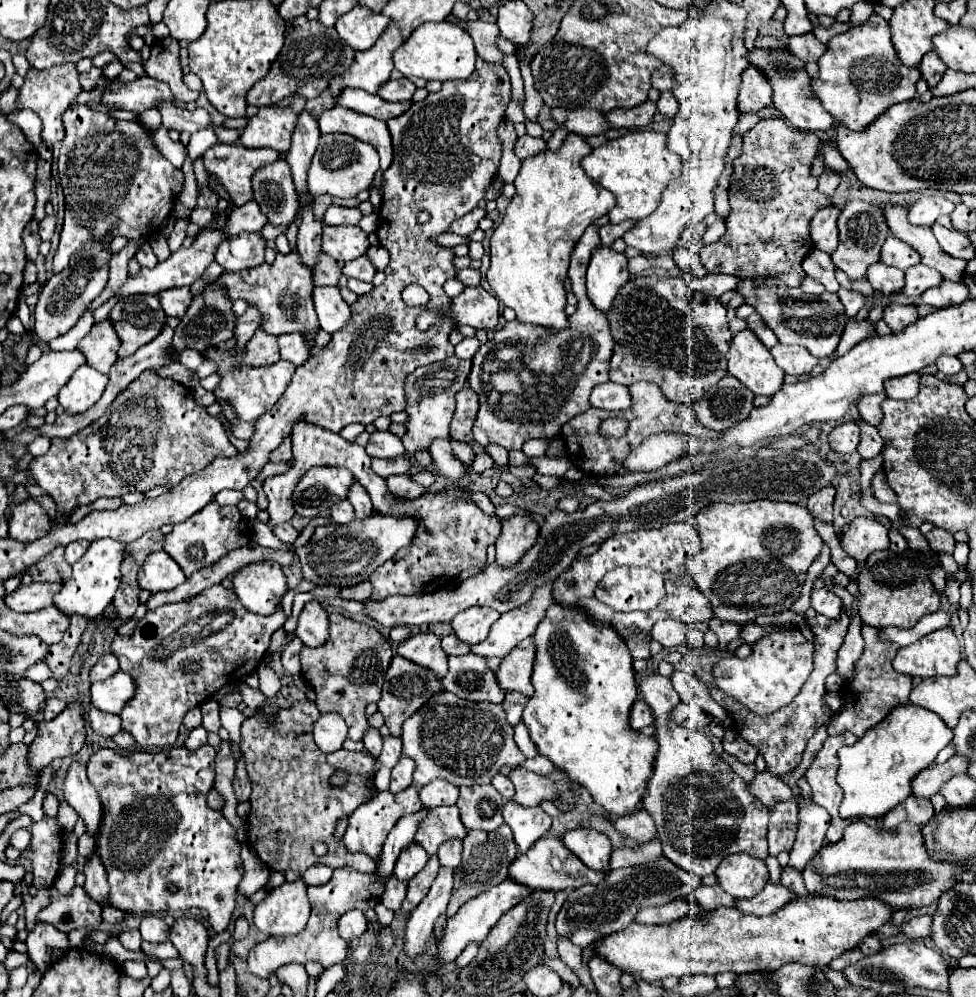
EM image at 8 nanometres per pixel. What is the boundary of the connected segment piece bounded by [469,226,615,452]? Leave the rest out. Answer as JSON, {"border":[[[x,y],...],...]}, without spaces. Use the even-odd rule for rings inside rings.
{"border":[[[589,226],[581,240],[577,242],[573,254],[571,254],[571,268],[569,268],[569,280],[573,284],[573,294],[577,296],[577,312],[569,316],[569,328],[553,332],[551,338],[537,338],[537,326],[525,324],[519,320],[507,322],[501,330],[495,332],[493,340],[489,340],[485,346],[479,346],[477,354],[473,356],[473,366],[469,374],[469,386],[479,396],[479,414],[473,426],[475,442],[481,446],[487,444],[499,444],[505,450],[521,450],[521,446],[531,438],[551,438],[561,432],[561,428],[577,414],[589,410],[589,394],[591,390],[609,380],[609,360],[613,352],[613,338],[609,334],[607,318],[601,310],[593,306],[585,292],[585,270],[589,264],[589,258],[593,250],[601,246],[597,226]],[[515,378],[519,380],[519,388],[513,388]]]}

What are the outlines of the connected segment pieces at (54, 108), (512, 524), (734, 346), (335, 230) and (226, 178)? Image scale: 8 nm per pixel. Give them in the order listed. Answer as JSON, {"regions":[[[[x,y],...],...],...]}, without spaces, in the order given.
{"regions":[[[[73,62],[67,64],[57,64],[51,66],[47,70],[37,70],[37,68],[29,68],[27,76],[25,76],[25,84],[19,90],[17,96],[17,108],[29,108],[33,110],[41,122],[43,122],[43,130],[41,130],[41,138],[45,144],[55,144],[61,142],[65,136],[63,130],[63,110],[73,102],[73,98],[81,92],[81,84],[79,84],[79,72],[75,68]]],[[[511,516],[505,518],[503,532],[497,538],[497,564],[503,568],[515,566],[525,552],[535,544],[539,534],[539,526],[525,516]]],[[[743,330],[733,336],[727,362],[729,374],[745,384],[753,394],[771,398],[781,390],[785,372],[775,364],[769,350],[751,330]]],[[[324,225],[321,235],[321,250],[337,262],[349,262],[365,254],[369,248],[367,234],[359,226]]],[[[215,144],[203,154],[205,170],[217,176],[235,206],[251,200],[251,176],[257,166],[279,158],[271,148],[245,148],[241,144]]]]}

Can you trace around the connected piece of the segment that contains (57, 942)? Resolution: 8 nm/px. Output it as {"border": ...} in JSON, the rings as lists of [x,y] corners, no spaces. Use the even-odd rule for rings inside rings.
{"border":[[[37,922],[35,928],[29,932],[25,944],[29,948],[27,950],[29,960],[41,972],[45,972],[45,968],[51,962],[49,950],[65,952],[69,948],[69,938],[67,938],[67,934],[59,934],[59,930],[53,930],[53,924],[49,924],[49,922]]]}

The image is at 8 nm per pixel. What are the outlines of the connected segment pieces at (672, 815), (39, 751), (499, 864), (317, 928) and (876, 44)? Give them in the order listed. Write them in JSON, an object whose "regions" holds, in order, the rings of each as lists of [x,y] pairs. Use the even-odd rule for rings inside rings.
{"regions":[[[[651,674],[641,682],[641,692],[657,714],[659,752],[643,804],[655,820],[663,856],[699,878],[713,874],[719,862],[729,854],[747,852],[753,858],[765,860],[769,856],[769,808],[751,796],[745,788],[745,780],[715,756],[711,740],[703,732],[691,732],[667,720],[667,714],[679,704],[679,694],[673,690],[669,678]]],[[[69,704],[51,722],[37,722],[37,728],[37,736],[27,756],[33,772],[41,772],[65,756],[75,756],[85,742],[85,724],[79,704]]],[[[503,824],[493,832],[483,832],[483,830],[469,832],[463,840],[461,864],[455,868],[455,874],[453,874],[455,882],[453,882],[451,900],[447,904],[447,916],[453,916],[469,898],[475,898],[477,894],[483,894],[491,886],[497,886],[499,882],[503,882],[509,876],[509,866],[515,860],[515,856],[517,856],[517,846],[513,842],[513,836],[507,824]]],[[[341,868],[333,870],[333,876],[327,884],[323,886],[311,886],[311,918],[301,934],[293,934],[287,938],[281,936],[269,936],[267,940],[259,942],[247,956],[247,966],[249,972],[253,972],[259,978],[271,976],[279,966],[289,964],[289,962],[299,962],[305,964],[309,960],[321,962],[323,966],[333,966],[341,964],[347,956],[347,942],[337,934],[337,918],[353,908],[359,910],[369,910],[373,908],[379,900],[383,890],[377,890],[373,886],[373,874],[363,874],[353,868]]],[[[873,14],[865,24],[833,36],[827,44],[827,52],[819,58],[819,70],[819,78],[811,80],[815,94],[823,102],[825,110],[851,130],[863,130],[873,122],[873,118],[877,118],[877,114],[883,114],[885,108],[915,98],[915,84],[921,78],[919,68],[897,62],[891,46],[889,20],[877,14]],[[855,70],[863,70],[863,82],[855,80]]]]}

